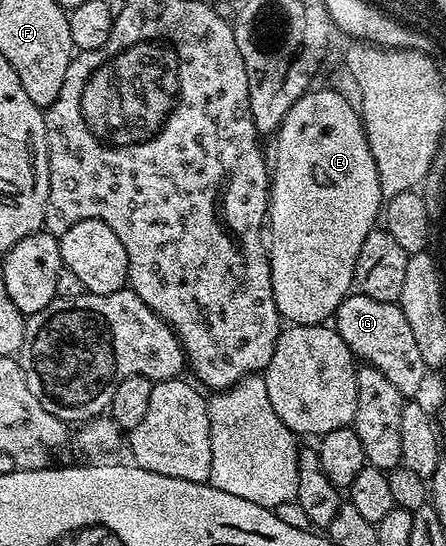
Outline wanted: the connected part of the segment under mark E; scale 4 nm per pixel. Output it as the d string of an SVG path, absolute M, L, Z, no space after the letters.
M311 88L303 94L300 100L284 116L282 125L276 131L278 147L272 154L272 181L270 184L270 204L268 207L268 253L270 256L270 275L272 276L272 292L276 300L276 308L279 315L287 323L295 326L321 326L327 320L333 319L334 307L339 306L346 295L351 293L354 284L354 265L356 256L360 256L360 244L368 236L368 232L375 229L377 220L380 218L380 211L384 206L384 199L380 192L380 180L376 172L376 160L368 148L366 130L362 127L362 115L356 109L355 103L337 94L334 90L317 90Z

